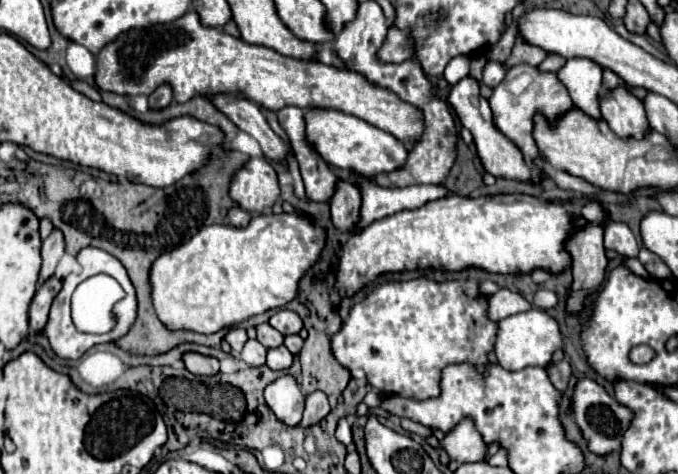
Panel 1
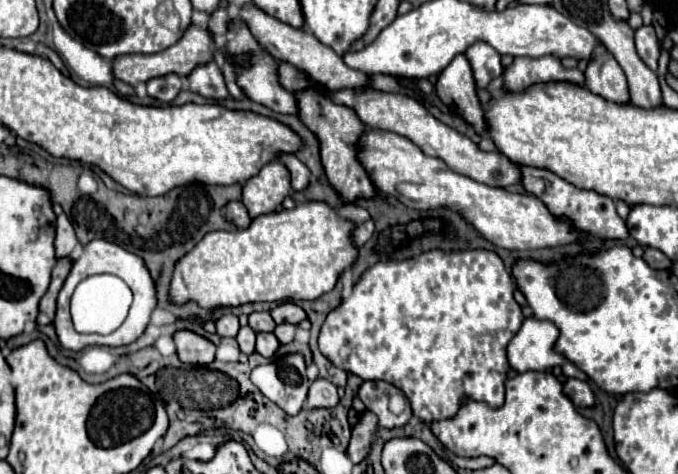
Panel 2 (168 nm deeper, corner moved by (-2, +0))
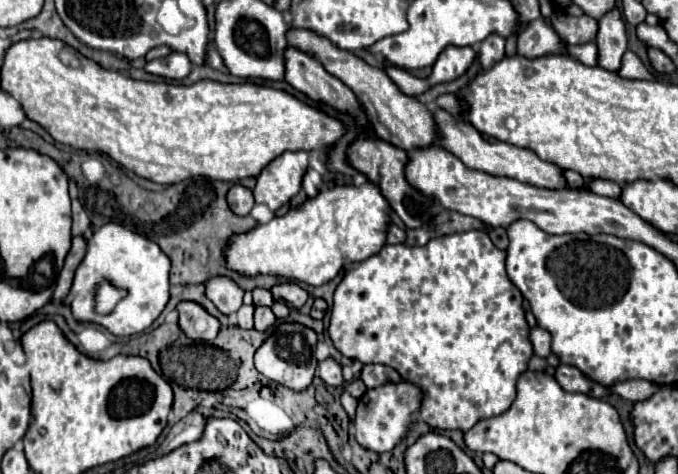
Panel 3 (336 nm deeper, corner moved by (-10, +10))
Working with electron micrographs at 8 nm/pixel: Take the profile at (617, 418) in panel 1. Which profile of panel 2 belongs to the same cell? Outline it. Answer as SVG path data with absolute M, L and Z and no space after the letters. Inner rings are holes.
M569 378L563 384L563 392L569 396L569 400L577 406L577 408L589 408L595 406L595 394L589 388L589 384L585 380L577 380L577 378Z

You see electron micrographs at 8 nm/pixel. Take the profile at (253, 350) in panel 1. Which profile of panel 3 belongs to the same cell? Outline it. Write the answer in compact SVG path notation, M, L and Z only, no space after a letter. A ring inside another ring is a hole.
M241 306L237 310L237 324L241 328L253 328L253 306Z

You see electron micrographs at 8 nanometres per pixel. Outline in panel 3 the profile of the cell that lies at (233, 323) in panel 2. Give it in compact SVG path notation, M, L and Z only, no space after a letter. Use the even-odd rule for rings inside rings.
M213 276L205 282L207 298L227 316L235 314L241 308L243 290L231 276Z

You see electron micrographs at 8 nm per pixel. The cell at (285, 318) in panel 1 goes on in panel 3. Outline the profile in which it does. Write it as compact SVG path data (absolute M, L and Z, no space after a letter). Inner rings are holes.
M281 282L281 284L275 284L275 286L271 288L271 294L273 294L275 300L287 304L287 306L293 308L293 310L301 308L301 306L305 304L307 296L309 296L307 290L303 290L303 288L297 286L295 282Z

